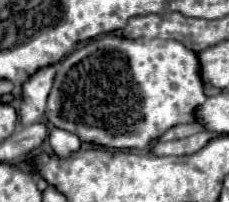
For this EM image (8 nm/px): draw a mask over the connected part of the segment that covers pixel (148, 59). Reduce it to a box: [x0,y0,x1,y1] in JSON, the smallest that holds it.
[46,36,206,150]

